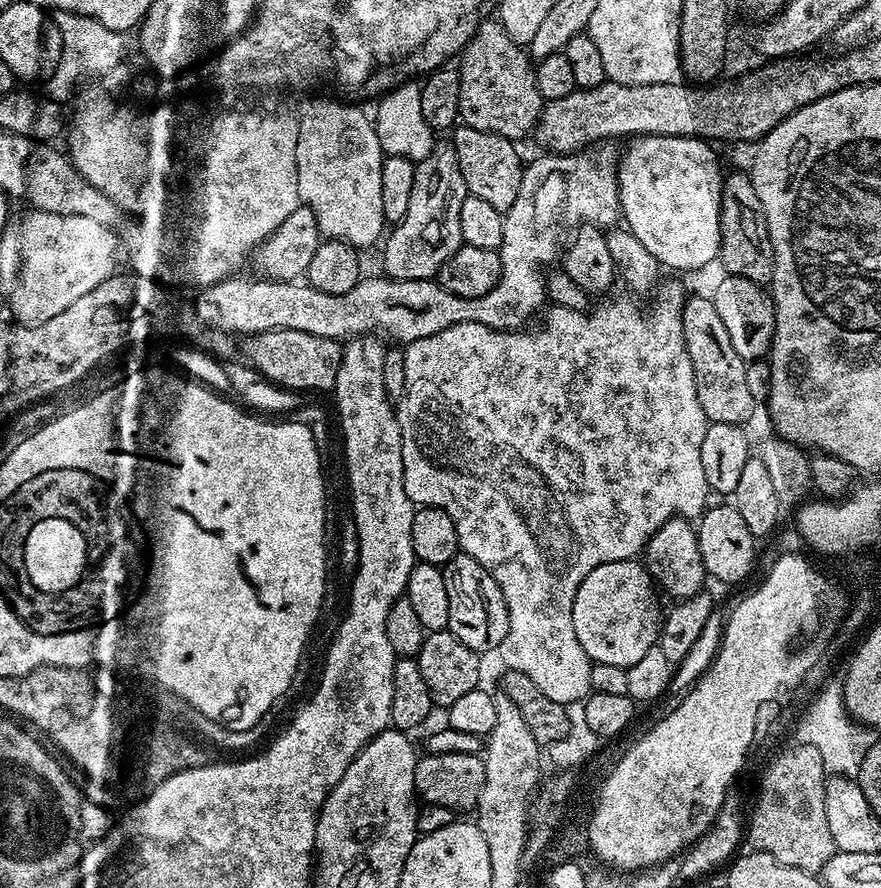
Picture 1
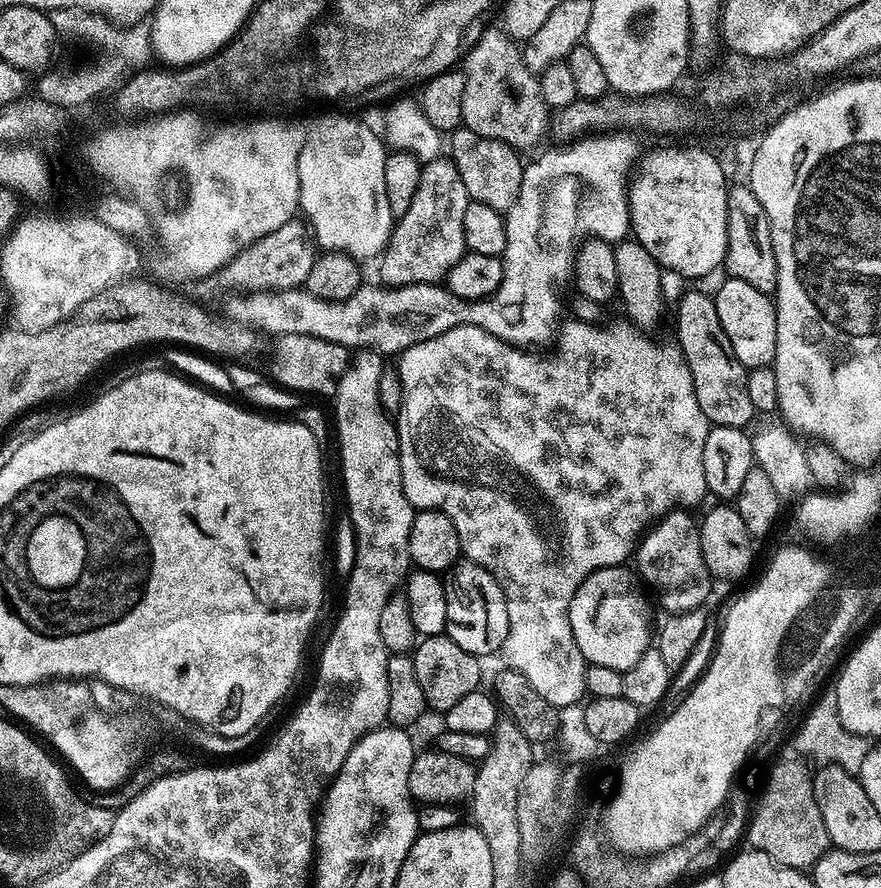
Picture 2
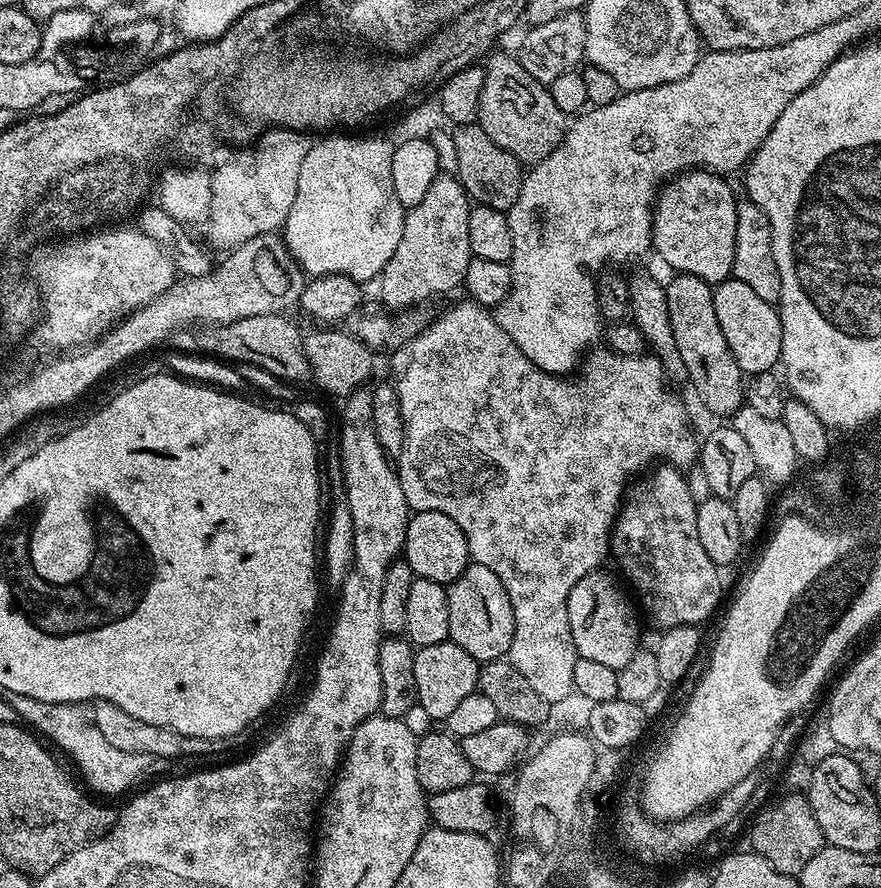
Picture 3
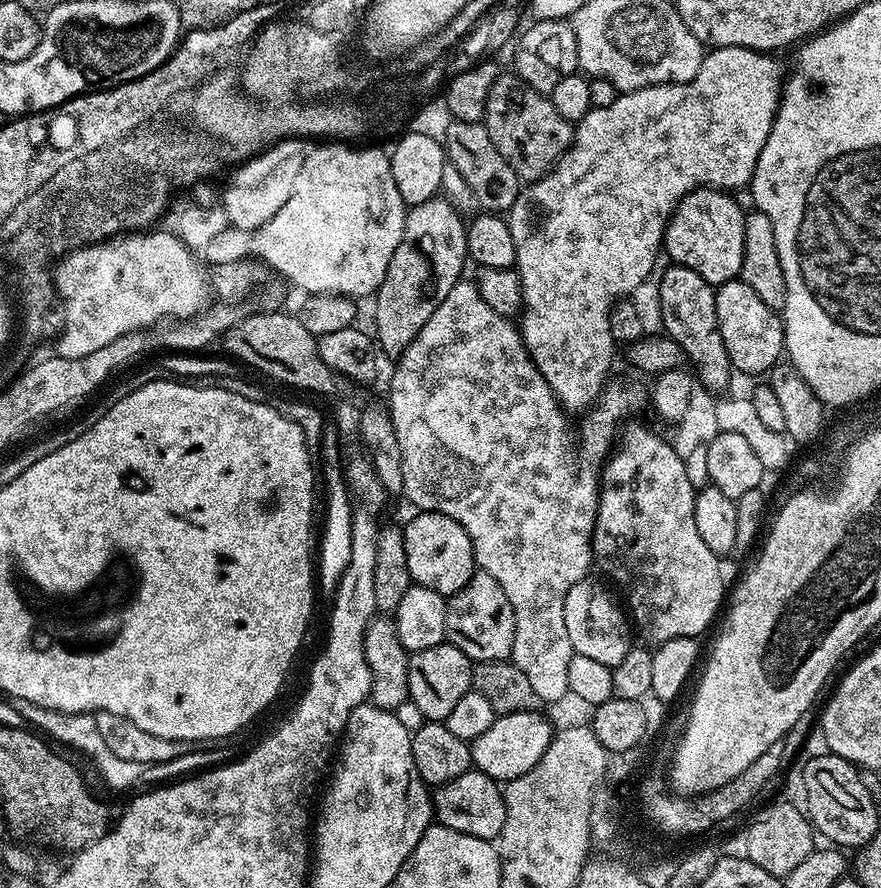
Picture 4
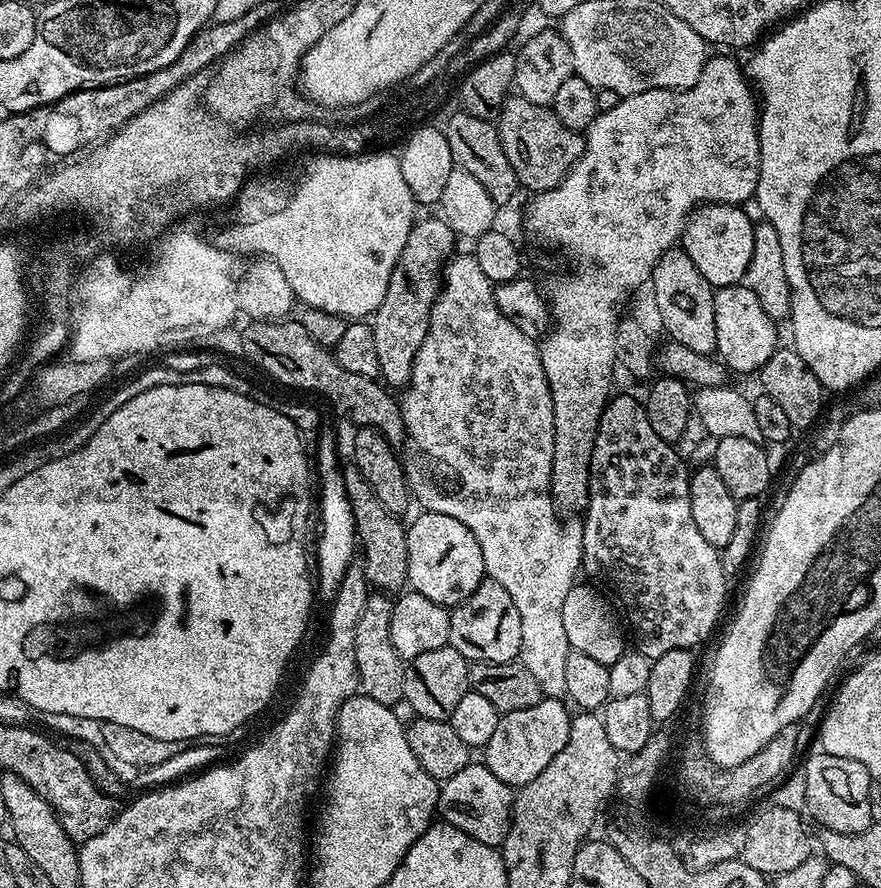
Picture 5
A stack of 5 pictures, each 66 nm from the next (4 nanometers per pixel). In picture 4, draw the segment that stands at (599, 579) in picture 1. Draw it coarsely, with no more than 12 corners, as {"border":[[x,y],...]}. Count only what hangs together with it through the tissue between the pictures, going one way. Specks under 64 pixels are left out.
{"border":[[592,578],[566,594],[577,656],[614,669],[634,646],[625,609]]}

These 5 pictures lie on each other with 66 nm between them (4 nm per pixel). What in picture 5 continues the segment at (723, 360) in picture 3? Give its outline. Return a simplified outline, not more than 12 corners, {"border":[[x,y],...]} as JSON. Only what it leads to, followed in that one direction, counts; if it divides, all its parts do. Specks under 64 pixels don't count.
{"border":[[683,247],[652,271],[671,339],[716,351],[714,289]]}

